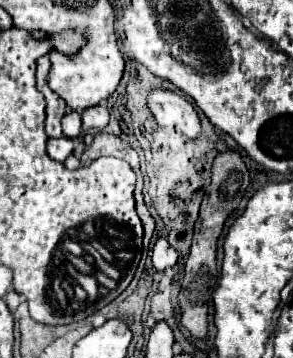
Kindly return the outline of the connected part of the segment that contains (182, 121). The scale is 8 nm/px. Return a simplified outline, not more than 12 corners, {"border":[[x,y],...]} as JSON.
{"border":[[166,88],[148,92],[160,126],[188,138],[200,134],[200,118],[184,96]]}

